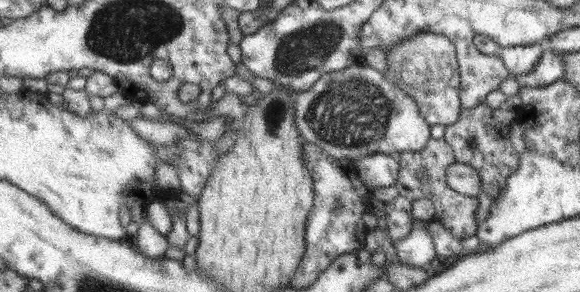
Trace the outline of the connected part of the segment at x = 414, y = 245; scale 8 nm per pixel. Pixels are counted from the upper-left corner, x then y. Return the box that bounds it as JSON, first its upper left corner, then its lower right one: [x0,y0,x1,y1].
[392,220,437,273]

